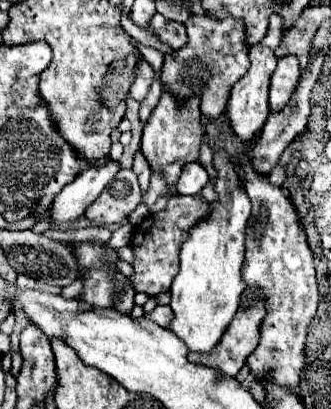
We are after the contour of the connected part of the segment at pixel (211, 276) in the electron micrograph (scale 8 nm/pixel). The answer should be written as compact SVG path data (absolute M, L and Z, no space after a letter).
M217 152L213 158L213 164L217 168L217 180L215 180L215 192L219 194L219 202L211 204L211 218L199 222L193 230L189 240L181 248L181 266L179 274L173 278L171 284L171 310L173 310L173 320L171 320L171 332L175 332L189 348L189 352L209 352L223 336L227 330L229 322L233 320L241 294L245 290L243 278L241 278L241 266L245 260L245 228L247 220L251 216L251 202L245 192L245 188L239 184L239 178L235 176L231 156L227 152Z

